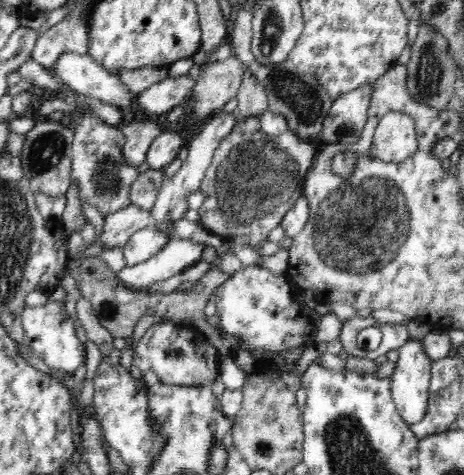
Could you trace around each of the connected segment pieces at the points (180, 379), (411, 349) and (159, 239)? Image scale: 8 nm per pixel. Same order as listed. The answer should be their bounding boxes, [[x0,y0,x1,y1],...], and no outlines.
[[133,318,221,386],[391,342,431,426],[120,226,169,263]]

